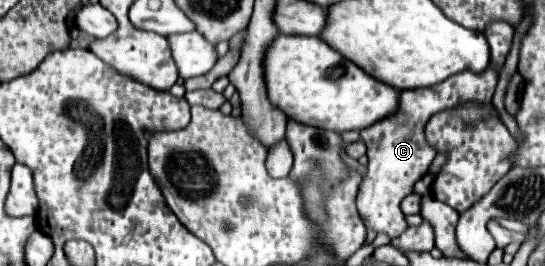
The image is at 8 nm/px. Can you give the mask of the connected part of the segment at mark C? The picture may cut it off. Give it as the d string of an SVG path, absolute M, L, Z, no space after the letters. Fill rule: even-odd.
M489 66L485 72L481 72L481 76L473 76L473 72L461 72L457 76L449 76L445 84L435 84L433 88L403 90L399 94L399 108L393 116L373 124L373 128L361 130L361 140L367 144L369 164L367 176L363 178L357 194L357 210L367 228L385 232L391 238L397 238L407 230L407 222L399 204L407 194L413 192L415 182L429 172L429 166L437 154L437 150L425 140L425 124L433 114L449 110L457 104L491 104L497 78L497 70Z

